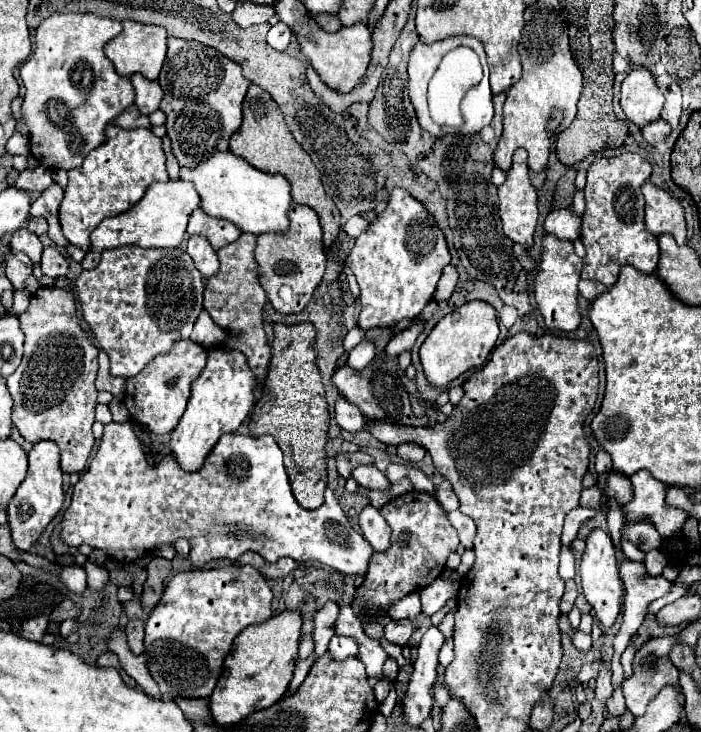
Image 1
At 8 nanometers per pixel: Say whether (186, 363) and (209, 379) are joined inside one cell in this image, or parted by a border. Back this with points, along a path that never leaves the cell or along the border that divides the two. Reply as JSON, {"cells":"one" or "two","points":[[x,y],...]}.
{"cells":"two","points":[[171,434],[179,424],[184,410],[187,408],[188,400],[191,398],[192,384],[199,378],[200,372],[203,372],[206,367],[208,349]]}

